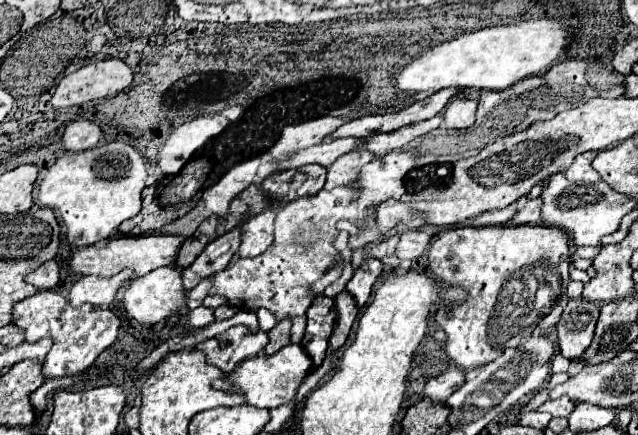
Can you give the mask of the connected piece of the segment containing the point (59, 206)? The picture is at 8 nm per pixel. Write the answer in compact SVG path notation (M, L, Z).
M103 140L87 152L65 152L47 170L39 184L37 198L41 206L61 214L69 244L89 246L107 240L123 220L139 214L141 190L147 186L147 178L149 168L141 152L123 140Z

